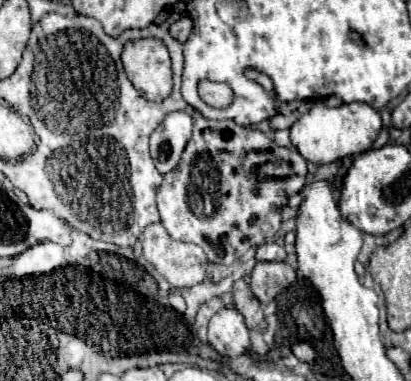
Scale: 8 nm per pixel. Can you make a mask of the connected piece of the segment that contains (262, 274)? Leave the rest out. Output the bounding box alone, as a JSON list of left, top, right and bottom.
[249,263,295,303]

